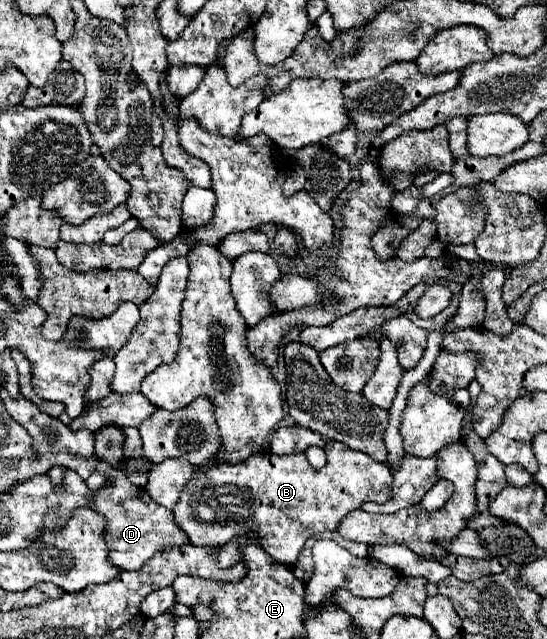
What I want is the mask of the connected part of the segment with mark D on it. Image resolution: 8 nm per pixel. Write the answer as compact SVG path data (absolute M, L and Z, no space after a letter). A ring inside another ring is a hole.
M97 460L95 470L105 476L105 484L93 494L93 498L89 498L89 508L107 520L105 544L109 546L108 559L117 568L139 570L155 552L189 542L187 534L173 522L171 510L151 502L145 490L133 486L121 468L111 468L107 462Z

